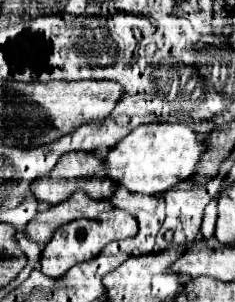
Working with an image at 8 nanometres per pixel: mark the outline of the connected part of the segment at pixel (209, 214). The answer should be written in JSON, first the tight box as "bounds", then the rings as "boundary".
{"bounds":[202,199,216,237],"boundary":[[[212,199],[206,209],[204,209],[204,221],[202,221],[202,235],[212,237],[214,235],[214,225],[216,225],[216,199]]]}

